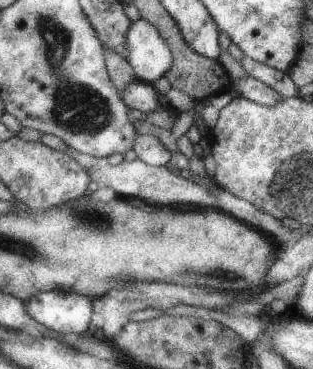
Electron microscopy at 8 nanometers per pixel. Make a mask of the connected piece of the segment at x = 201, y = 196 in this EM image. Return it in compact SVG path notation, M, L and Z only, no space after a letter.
M106 158L99 159L97 164L86 168L90 178L101 187L114 188L120 196L130 200L139 201L142 204L154 204L154 206L208 206L208 208L217 209L216 200L212 192L206 186L198 186L192 180L184 180L175 170L166 166L149 166L138 159L133 162L121 162L116 166L108 163Z

